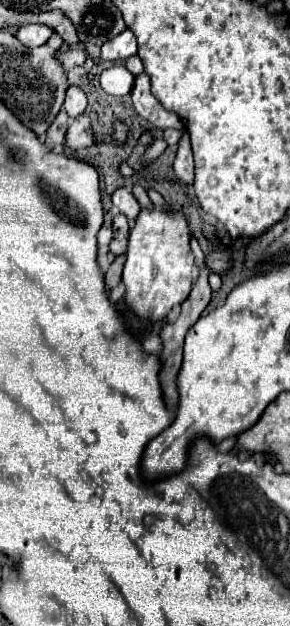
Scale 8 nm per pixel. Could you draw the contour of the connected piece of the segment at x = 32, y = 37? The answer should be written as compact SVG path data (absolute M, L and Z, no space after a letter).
M28 24L22 26L16 34L16 38L28 46L28 48L36 48L42 46L44 42L48 42L48 38L52 36L52 30L48 30L48 26L40 26L40 24Z

